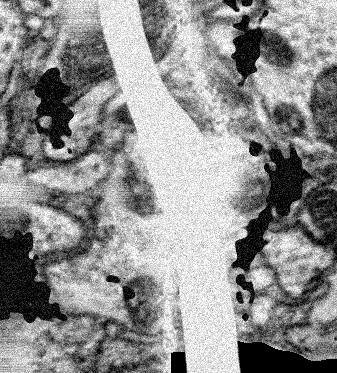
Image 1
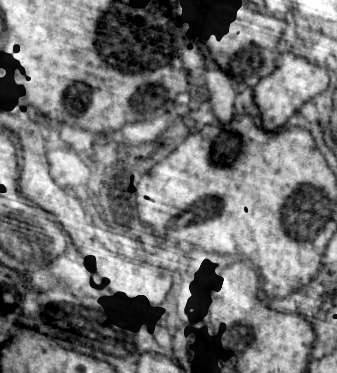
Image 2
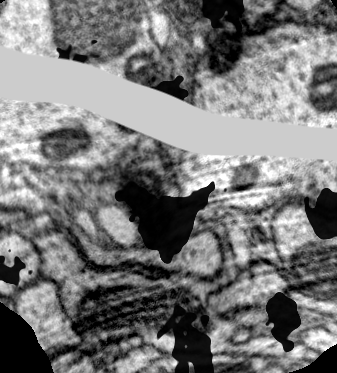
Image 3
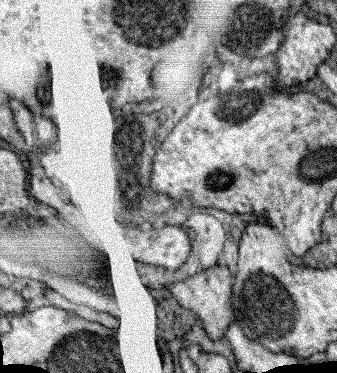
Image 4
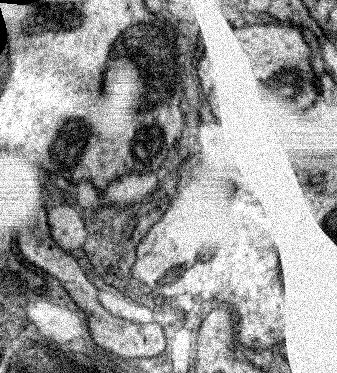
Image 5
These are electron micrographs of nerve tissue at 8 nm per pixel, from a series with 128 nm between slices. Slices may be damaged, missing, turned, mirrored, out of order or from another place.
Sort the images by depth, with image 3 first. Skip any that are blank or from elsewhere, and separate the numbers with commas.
3, 4, 1, 2, 5

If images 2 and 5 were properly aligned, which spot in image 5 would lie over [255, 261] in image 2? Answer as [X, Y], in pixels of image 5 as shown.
[244, 303]

